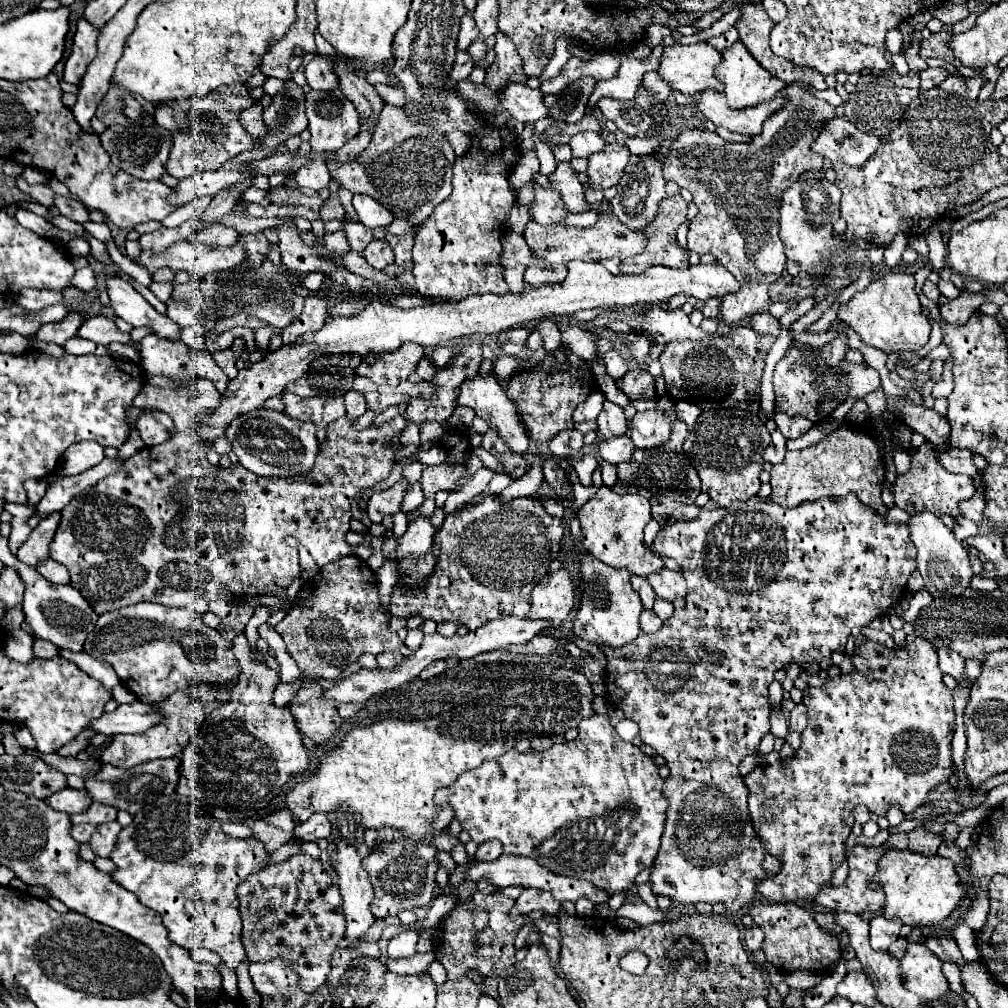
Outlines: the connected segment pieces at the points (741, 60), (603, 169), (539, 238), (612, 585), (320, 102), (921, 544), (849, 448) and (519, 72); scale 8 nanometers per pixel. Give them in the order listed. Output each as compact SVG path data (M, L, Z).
M740 42L726 48L722 52L722 56L724 56L724 60L722 60L720 68L716 68L716 76L724 84L724 94L726 94L730 108L742 108L744 110L744 108L764 104L768 100L772 100L776 96L776 92L780 92L786 86L786 82L782 82L780 78L776 78L768 70L764 70L760 64L756 64L756 60L750 56L750 52Z
M608 144L602 152L592 154L588 158L588 170L590 182L594 188L610 188L620 182L622 172L630 160L630 150L624 144Z
M598 212L598 220L590 228L576 228L564 224L540 226L534 220L530 220L526 224L524 238L530 250L536 256L548 260L550 264L568 264L570 260L584 260L584 262L602 262L610 258L626 260L642 254L644 248L648 246L648 236L644 236L644 232L624 230L624 224L620 224L620 220L610 212Z
M582 556L582 570L580 570L580 610L574 620L574 634L586 642L598 646L612 646L622 648L630 644L640 634L640 612L644 610L642 600L636 592L632 592L628 570L626 568L612 568L602 564L592 556Z
M340 88L332 92L322 92L322 90L306 92L306 116L308 116L308 130L312 134L310 138L312 152L336 152L348 140L352 140L360 128L358 112L352 106L352 102L340 92Z
M928 510L910 514L908 530L910 530L910 540L914 542L918 550L916 560L918 560L918 570L924 578L924 588L932 594L932 598L952 598L952 596L962 594L968 588L972 570L970 570L966 548L954 538L952 530L944 526L942 520Z
M846 426L832 432L822 442L796 450L786 452L786 458L782 464L772 466L770 470L772 478L772 500L794 508L802 500L816 500L816 498L844 498L848 492L858 494L860 502L880 512L880 516L886 514L886 506L880 498L882 482L884 482L884 466L880 460L880 452L876 446L876 440L870 432Z
M496 32L496 44L494 44L494 52L496 52L496 60L494 64L486 70L486 80L484 84L492 90L500 90L504 88L504 80L516 80L520 84L526 84L528 76L524 74L522 68L522 58L516 50L516 46L512 44L512 38L508 38L504 32Z

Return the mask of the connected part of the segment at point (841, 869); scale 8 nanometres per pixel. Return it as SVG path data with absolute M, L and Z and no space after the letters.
M844 860L840 866L836 866L836 870L832 872L832 878L830 878L830 886L832 888L838 888L844 884L844 880L848 878L848 860Z

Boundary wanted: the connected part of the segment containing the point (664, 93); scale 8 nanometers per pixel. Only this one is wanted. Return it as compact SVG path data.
M652 70L652 72L646 72L644 74L644 80L642 80L642 84L654 94L654 100L652 100L652 104L658 104L658 102L664 102L666 98L668 98L668 94L670 94L670 84L658 74L658 70Z

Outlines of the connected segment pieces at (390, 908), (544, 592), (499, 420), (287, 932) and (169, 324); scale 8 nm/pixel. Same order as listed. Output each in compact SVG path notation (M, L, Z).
M380 842L374 846L372 854L362 860L362 866L368 872L368 880L374 888L372 914L376 918L396 916L402 910L414 910L426 906L434 898L436 888L436 848L434 846L416 846L408 842Z
M560 568L540 580L540 584L532 590L532 610L528 618L532 620L550 620L552 628L558 628L574 608L576 590L572 584L572 576L568 570Z
M474 374L472 378L464 380L460 386L460 396L462 396L462 406L470 406L480 418L484 418L488 422L488 426L492 430L496 430L500 434L500 438L504 438L504 442L518 454L524 454L528 450L528 436L524 432L524 426L520 424L516 406L512 404L512 400L506 394L506 388L498 382L498 378L494 374Z
M296 854L294 862L290 862L288 858L280 864L266 866L254 876L248 876L248 880L240 884L238 900L244 922L242 940L246 946L246 954L250 956L250 962L268 962L278 956L292 960L292 964L296 964L296 972L300 972L300 988L304 988L304 992L308 994L316 992L330 974L330 958L336 946L344 940L346 924L338 886L332 882L332 876L324 868L322 860L312 858L308 854Z
M108 278L106 288L108 288L110 304L122 320L132 324L134 328L148 328L152 334L164 340L172 340L172 342L182 340L180 334L182 328L176 322L172 322L166 314L160 314L148 300L144 300L132 288L132 284L124 282L122 278Z

